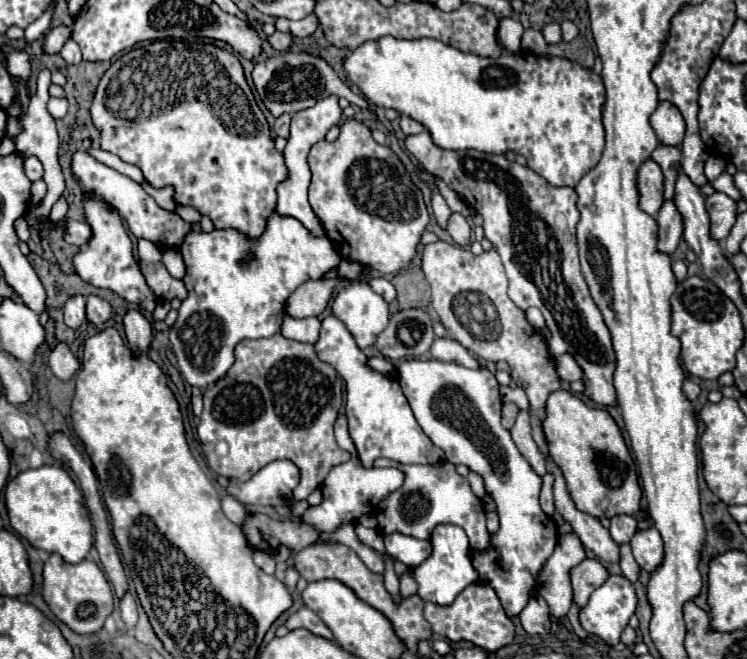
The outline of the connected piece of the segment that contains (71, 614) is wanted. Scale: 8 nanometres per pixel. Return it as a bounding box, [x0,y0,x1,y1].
[42,553,114,635]

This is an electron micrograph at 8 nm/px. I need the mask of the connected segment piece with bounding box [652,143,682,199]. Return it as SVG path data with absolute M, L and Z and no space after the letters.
M658 145L654 151L652 151L652 159L662 167L662 173L664 173L664 187L666 187L666 193L664 197L670 199L674 195L674 183L676 183L676 175L678 175L678 167L680 167L680 159L682 159L682 153L680 153L680 147L670 147L670 145Z

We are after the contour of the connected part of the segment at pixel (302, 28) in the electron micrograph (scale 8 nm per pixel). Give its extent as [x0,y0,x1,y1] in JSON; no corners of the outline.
[274,13,318,37]

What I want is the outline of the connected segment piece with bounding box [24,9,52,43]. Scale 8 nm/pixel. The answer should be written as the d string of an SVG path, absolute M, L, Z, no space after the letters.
M48 9L48 11L38 19L38 21L34 21L34 23L30 23L30 25L26 27L24 37L26 37L28 43L36 41L38 37L42 37L42 35L50 29L50 17L52 17L52 9Z

